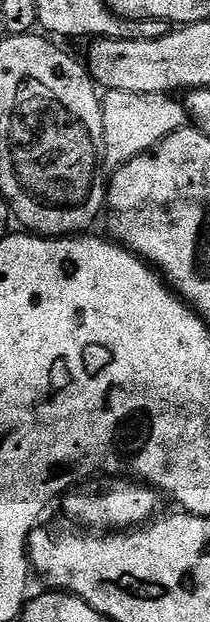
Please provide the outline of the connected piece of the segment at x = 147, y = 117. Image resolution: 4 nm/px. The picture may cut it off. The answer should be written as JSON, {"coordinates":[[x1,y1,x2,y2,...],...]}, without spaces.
{"coordinates":[[107,91,103,101,103,154,112,168,118,169,123,164,133,161,137,156,152,151,158,143,165,141,182,127,188,126,187,108,178,98,170,94,125,93]]}

